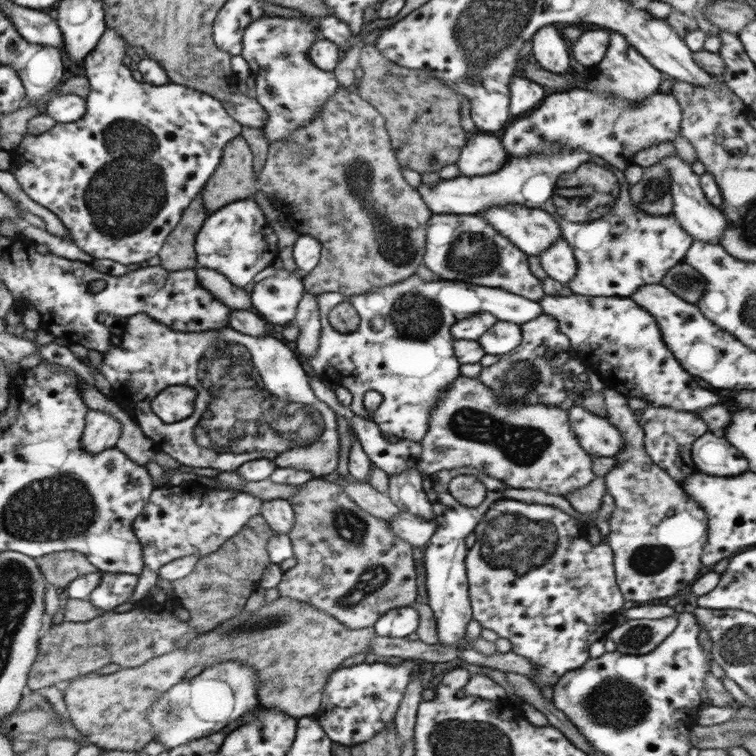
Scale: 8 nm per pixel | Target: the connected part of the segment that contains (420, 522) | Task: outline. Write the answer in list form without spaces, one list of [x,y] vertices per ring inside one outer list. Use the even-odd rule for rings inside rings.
[[[403,511],[387,522],[396,537],[418,547],[425,546],[438,530],[436,518],[430,521]]]

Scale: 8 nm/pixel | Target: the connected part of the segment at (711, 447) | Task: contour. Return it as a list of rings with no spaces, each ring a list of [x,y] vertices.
[[[704,434],[700,440],[694,441],[691,458],[700,472],[710,476],[738,476],[748,470],[746,458],[742,458],[726,438],[714,434]]]

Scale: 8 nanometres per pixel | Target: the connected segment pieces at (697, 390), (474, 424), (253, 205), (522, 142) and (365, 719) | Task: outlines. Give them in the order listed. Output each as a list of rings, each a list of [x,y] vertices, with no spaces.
[[[573,293],[569,296],[561,296],[559,294],[545,295],[540,302],[540,306],[542,307],[544,313],[552,315],[559,322],[560,332],[563,332],[569,338],[570,355],[572,355],[574,359],[578,359],[581,362],[583,369],[589,371],[590,373],[600,375],[606,388],[616,389],[619,393],[622,393],[628,398],[646,397],[649,406],[655,406],[656,408],[659,406],[667,406],[668,408],[673,408],[674,410],[696,413],[699,410],[704,410],[704,408],[708,408],[708,406],[714,406],[716,404],[716,394],[714,394],[714,390],[712,390],[712,388],[708,388],[708,386],[706,386],[706,388],[702,388],[702,384],[698,384],[698,382],[701,382],[700,379],[694,375],[691,375],[678,362],[678,359],[666,346],[658,323],[655,321],[654,315],[651,315],[645,308],[638,306],[634,300],[630,300],[630,298],[606,298],[606,300],[602,300],[602,298],[594,298],[594,296],[584,296]]]
[[[460,375],[451,384],[448,390],[445,390],[439,396],[437,404],[435,404],[435,406],[433,406],[433,410],[431,410],[431,419],[428,425],[428,432],[424,435],[424,438],[420,440],[420,448],[422,448],[422,453],[419,454],[418,458],[418,470],[423,476],[435,475],[442,470],[452,470],[466,466],[484,471],[486,475],[502,481],[502,483],[504,483],[504,485],[508,486],[510,489],[541,490],[548,494],[562,497],[566,497],[566,495],[574,493],[574,491],[582,489],[594,481],[594,478],[596,478],[592,473],[592,460],[594,460],[594,458],[580,447],[575,430],[570,424],[568,409],[564,410],[554,405],[539,404],[513,407],[510,405],[503,405],[502,403],[499,403],[498,399],[495,398],[497,398],[497,396],[491,391],[491,388],[487,387],[482,381],[478,380],[477,378],[462,375]]]
[[[254,198],[235,200],[208,213],[197,235],[196,252],[198,266],[221,272],[232,284],[243,289],[258,272],[274,263],[279,254],[278,237]]]
[[[573,88],[544,97],[542,104],[534,111],[512,119],[502,129],[499,139],[509,157],[530,156],[559,144],[602,157],[608,164],[625,171],[639,150],[671,142],[680,135],[680,124],[682,109],[670,92],[655,92],[645,100],[638,101]]]
[[[414,662],[401,664],[361,663],[350,667],[338,667],[329,676],[321,698],[321,706],[314,717],[332,742],[353,747],[372,739],[387,722],[395,717],[411,681]]]

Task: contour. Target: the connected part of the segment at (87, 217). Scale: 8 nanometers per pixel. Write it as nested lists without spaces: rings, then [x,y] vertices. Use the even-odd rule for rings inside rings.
[[[107,28],[104,35],[98,41],[98,45],[80,66],[80,72],[88,78],[90,83],[90,94],[86,99],[86,115],[74,123],[61,125],[57,123],[48,131],[38,135],[26,135],[22,142],[12,153],[11,168],[9,171],[14,174],[21,189],[29,198],[37,202],[45,209],[51,210],[69,230],[71,240],[76,246],[95,259],[108,259],[120,262],[120,264],[132,265],[148,261],[155,256],[160,256],[160,251],[168,236],[168,233],[181,222],[184,210],[188,208],[191,200],[194,200],[204,188],[208,179],[218,168],[222,158],[223,148],[230,142],[230,139],[240,135],[241,125],[230,116],[222,107],[217,97],[203,93],[201,90],[189,86],[166,83],[163,85],[151,85],[150,83],[139,83],[132,77],[131,70],[122,63],[126,56],[128,42],[122,39],[122,34],[114,28]]]

